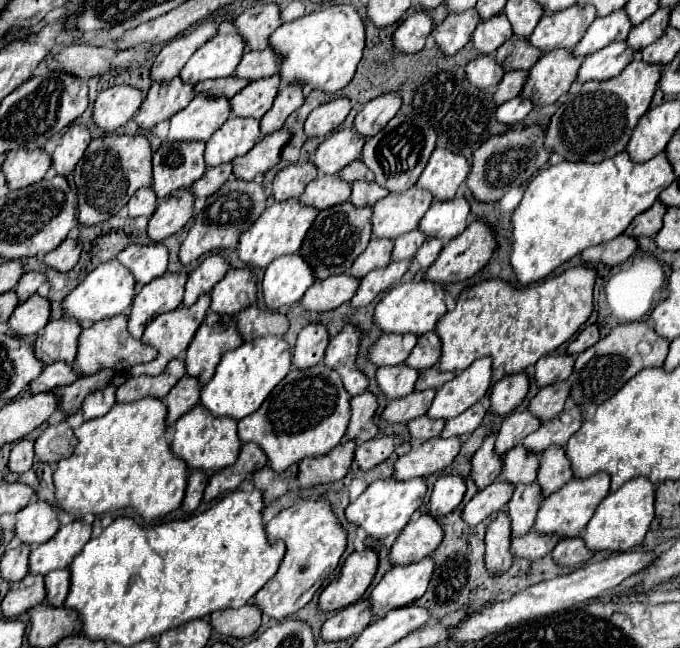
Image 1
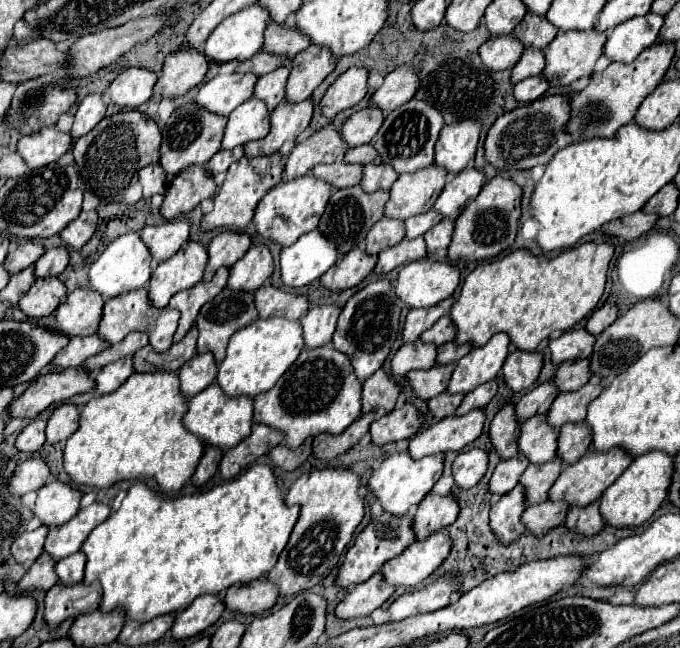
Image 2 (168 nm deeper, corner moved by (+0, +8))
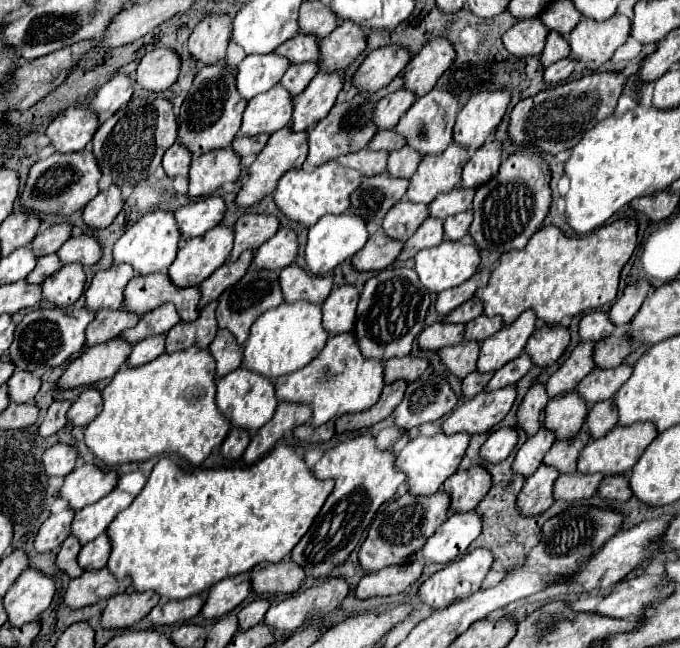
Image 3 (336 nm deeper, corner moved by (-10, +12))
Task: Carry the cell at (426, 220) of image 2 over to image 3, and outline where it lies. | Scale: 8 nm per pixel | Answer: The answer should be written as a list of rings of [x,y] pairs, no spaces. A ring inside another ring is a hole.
[[[454,188],[454,192],[448,194],[440,194],[438,200],[434,200],[428,208],[430,208],[430,216],[432,218],[448,218],[460,212],[466,212],[472,206],[472,196],[468,192],[464,192],[462,188]]]

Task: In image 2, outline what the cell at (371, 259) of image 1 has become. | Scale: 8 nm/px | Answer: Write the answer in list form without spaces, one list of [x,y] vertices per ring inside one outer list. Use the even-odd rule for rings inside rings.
[[[384,216],[368,232],[368,236],[366,236],[366,252],[368,254],[380,254],[382,250],[392,248],[398,242],[402,242],[404,236],[406,236],[404,220]]]

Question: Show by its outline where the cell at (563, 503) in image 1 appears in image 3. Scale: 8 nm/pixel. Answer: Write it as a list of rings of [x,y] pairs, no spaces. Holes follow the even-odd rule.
[[[632,424],[632,426],[616,426],[610,430],[610,434],[606,434],[604,438],[598,440],[590,440],[590,444],[580,452],[578,458],[578,472],[582,474],[594,474],[594,472],[602,472],[604,476],[624,476],[632,470],[632,466],[640,460],[640,456],[644,454],[646,446],[658,436],[656,428],[652,424]]]

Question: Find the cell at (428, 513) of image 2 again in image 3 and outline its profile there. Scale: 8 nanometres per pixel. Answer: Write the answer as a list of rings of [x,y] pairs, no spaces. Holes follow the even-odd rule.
[[[468,468],[452,474],[444,484],[442,492],[450,494],[450,512],[476,510],[482,496],[490,490],[490,474],[484,468]]]

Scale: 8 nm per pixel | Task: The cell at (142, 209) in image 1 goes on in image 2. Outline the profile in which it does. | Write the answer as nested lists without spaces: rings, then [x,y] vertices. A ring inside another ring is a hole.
[[[152,164],[152,166],[142,168],[138,172],[138,176],[144,186],[144,198],[150,198],[150,196],[166,190],[166,172],[160,164]]]

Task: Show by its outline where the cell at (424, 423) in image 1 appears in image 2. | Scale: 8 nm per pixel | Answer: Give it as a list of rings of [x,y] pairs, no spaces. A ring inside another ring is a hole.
[[[442,392],[440,396],[434,396],[428,406],[430,406],[430,412],[434,418],[446,418],[448,414],[456,412],[456,408],[460,406],[464,394],[450,394],[450,392]]]

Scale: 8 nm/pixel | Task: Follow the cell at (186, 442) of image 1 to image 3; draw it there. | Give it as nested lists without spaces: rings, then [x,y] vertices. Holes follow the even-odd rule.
[[[236,368],[234,372],[216,382],[216,406],[234,428],[246,428],[252,434],[272,418],[278,400],[274,396],[274,384],[268,378],[244,368]]]

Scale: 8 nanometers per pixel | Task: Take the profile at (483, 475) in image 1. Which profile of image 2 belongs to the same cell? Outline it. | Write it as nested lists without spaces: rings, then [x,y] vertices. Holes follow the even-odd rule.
[[[506,404],[490,424],[490,440],[500,458],[512,458],[518,454],[518,436],[520,424],[516,420],[514,404]]]

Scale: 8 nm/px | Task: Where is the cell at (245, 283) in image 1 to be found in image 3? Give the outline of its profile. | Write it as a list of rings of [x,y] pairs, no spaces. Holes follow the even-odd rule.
[[[280,228],[270,240],[266,240],[254,254],[252,266],[254,270],[280,270],[294,262],[298,252],[296,234],[288,228]]]

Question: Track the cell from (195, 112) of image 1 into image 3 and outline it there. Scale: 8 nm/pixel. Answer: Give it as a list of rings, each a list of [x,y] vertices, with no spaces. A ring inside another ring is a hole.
[[[278,54],[246,56],[236,68],[236,88],[244,100],[254,98],[256,94],[268,92],[276,86],[282,74],[288,70],[290,62]]]

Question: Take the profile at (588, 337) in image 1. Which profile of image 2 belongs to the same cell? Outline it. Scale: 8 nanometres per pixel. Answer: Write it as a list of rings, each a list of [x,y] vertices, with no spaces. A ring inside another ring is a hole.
[[[606,302],[602,308],[598,308],[598,310],[592,312],[592,316],[590,316],[588,322],[586,322],[586,330],[588,330],[590,334],[598,336],[598,334],[602,334],[616,318],[618,318],[618,306],[616,306],[616,302]]]

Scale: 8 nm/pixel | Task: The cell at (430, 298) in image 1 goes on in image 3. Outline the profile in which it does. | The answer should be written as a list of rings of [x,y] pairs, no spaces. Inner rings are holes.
[[[444,240],[440,246],[416,254],[416,274],[434,294],[460,286],[476,274],[480,254],[474,244]]]

